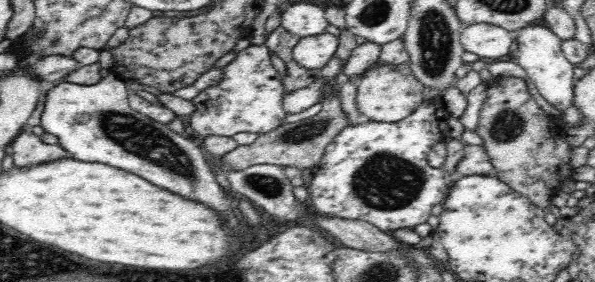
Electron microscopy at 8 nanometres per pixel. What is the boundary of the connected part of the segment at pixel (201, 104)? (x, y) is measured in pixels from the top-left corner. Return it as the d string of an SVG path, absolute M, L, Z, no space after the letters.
M252 43L235 54L235 58L221 68L222 77L191 100L194 110L189 116L190 128L203 139L207 136L232 137L238 132L267 133L279 127L286 116L281 74L271 63L268 46Z

